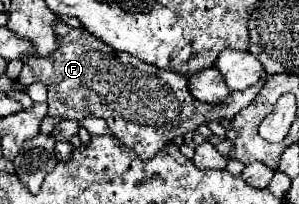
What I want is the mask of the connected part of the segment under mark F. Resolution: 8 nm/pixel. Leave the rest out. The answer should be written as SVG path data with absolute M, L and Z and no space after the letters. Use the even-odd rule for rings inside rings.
M63 20L53 26L59 48L47 58L27 58L21 70L19 82L29 86L41 82L49 90L47 106L49 116L63 120L83 120L87 116L103 118L111 128L111 134L131 148L141 160L151 160L173 138L197 130L201 124L227 118L231 120L239 110L249 106L265 84L267 76L243 90L231 92L227 102L215 106L199 102L187 88L187 78L169 70L151 66L139 58L127 54L127 64L121 64L121 52L111 50L103 40L95 38L85 28L71 28Z

